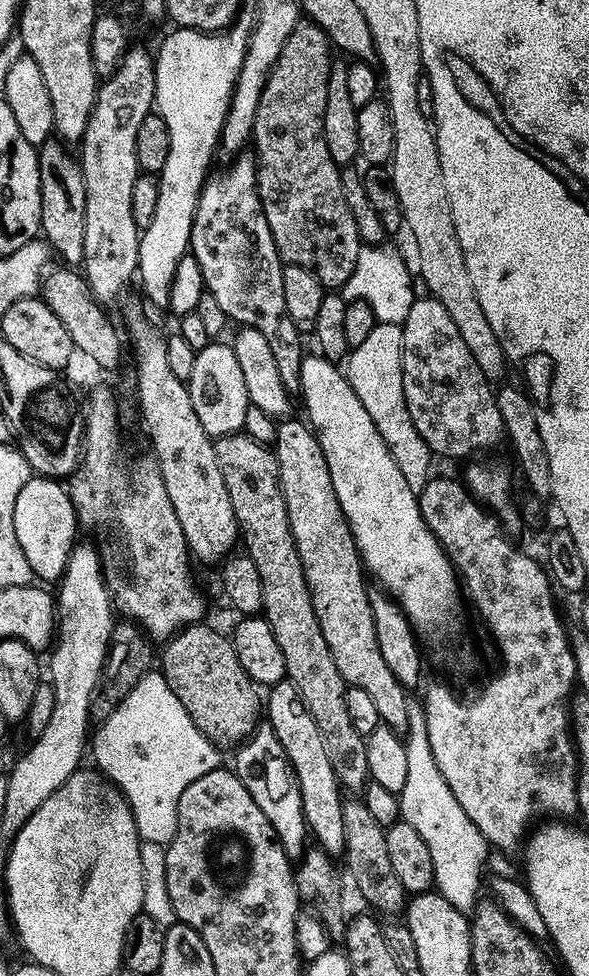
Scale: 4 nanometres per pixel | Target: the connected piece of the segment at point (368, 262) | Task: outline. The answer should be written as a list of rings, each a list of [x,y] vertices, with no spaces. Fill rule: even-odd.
[[[387,244],[365,245],[361,247],[354,273],[340,289],[344,300],[360,300],[367,303],[381,324],[403,325],[406,315],[416,299],[410,270],[401,254]]]

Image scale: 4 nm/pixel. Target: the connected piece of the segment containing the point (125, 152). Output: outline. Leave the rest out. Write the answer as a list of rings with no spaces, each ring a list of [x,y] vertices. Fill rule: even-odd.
[[[136,46],[129,47],[128,53],[122,58],[122,62],[118,66],[116,73],[103,81],[96,89],[96,101],[94,102],[94,110],[88,119],[88,125],[84,131],[84,139],[79,145],[78,159],[80,162],[80,169],[84,175],[86,182],[86,242],[82,249],[82,257],[84,256],[84,268],[82,267],[82,275],[88,281],[90,290],[94,294],[94,298],[99,304],[111,306],[120,295],[128,288],[128,283],[133,283],[134,277],[138,272],[138,265],[140,262],[140,238],[138,229],[134,222],[134,214],[130,210],[130,194],[134,194],[134,182],[138,175],[138,165],[136,162],[136,139],[138,138],[138,126],[142,126],[142,118],[146,118],[154,108],[154,101],[156,98],[156,65],[154,63],[153,53],[147,52],[144,48],[136,48]]]

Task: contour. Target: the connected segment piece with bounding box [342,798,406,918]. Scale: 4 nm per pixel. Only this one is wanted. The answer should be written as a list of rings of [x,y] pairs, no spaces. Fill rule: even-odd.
[[[348,798],[343,803],[342,826],[346,826],[343,863],[348,863],[348,872],[352,875],[361,898],[370,907],[377,908],[372,910],[377,913],[385,912],[385,917],[388,918],[399,917],[406,908],[406,893],[402,882],[398,882],[398,874],[394,874],[394,869],[390,867],[390,854],[386,850],[386,829],[370,815],[370,810],[366,810],[363,799]]]

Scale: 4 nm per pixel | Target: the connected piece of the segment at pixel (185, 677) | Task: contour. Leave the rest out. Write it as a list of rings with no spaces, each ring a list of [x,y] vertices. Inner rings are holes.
[[[201,622],[177,632],[163,648],[164,653],[161,656],[159,653],[158,656],[159,671],[166,678],[166,686],[174,690],[174,698],[178,698],[178,702],[182,702],[182,707],[186,709],[186,714],[190,714],[194,726],[198,726],[198,730],[202,730],[204,737],[218,750],[243,744],[261,723],[262,696],[261,693],[260,696],[256,693],[259,692],[257,685],[252,683],[246,670],[242,670],[242,662],[238,662],[238,654],[231,639],[215,632],[208,622]]]

